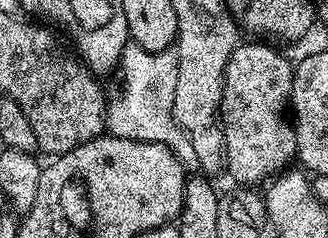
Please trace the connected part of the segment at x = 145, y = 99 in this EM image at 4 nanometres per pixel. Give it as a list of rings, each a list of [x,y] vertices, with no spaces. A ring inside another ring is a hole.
[[[127,44],[122,52],[120,71],[122,70],[122,95],[109,103],[104,119],[104,126],[115,138],[124,140],[136,140],[137,142],[151,142],[152,144],[164,144],[167,146],[187,168],[197,167],[196,152],[192,152],[192,144],[188,136],[176,124],[172,104],[176,96],[176,76],[178,75],[178,55],[173,49],[160,52],[148,52],[144,48],[133,44]]]

